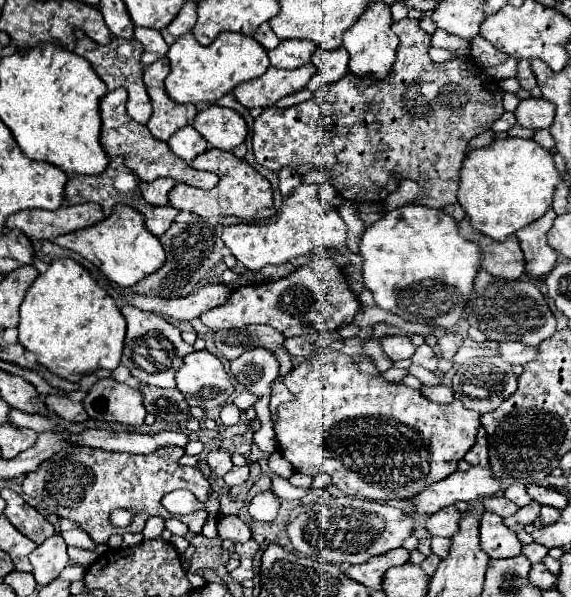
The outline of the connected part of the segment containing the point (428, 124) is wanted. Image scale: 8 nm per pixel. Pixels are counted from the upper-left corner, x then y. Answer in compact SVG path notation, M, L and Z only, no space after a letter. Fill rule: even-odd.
M404 18L394 22L392 30L400 36L400 48L386 80L346 74L334 84L320 86L314 96L302 104L284 110L278 106L266 108L254 120L254 160L272 172L290 166L300 176L308 174L312 168L328 168L332 186L350 202L382 204L386 194L392 194L398 188L400 180L410 178L422 186L422 198L418 198L416 204L438 210L456 204L458 174L466 158L468 142L480 132L490 130L504 114L502 88L490 80L474 60L432 62L428 56L430 36L420 28L418 20Z

